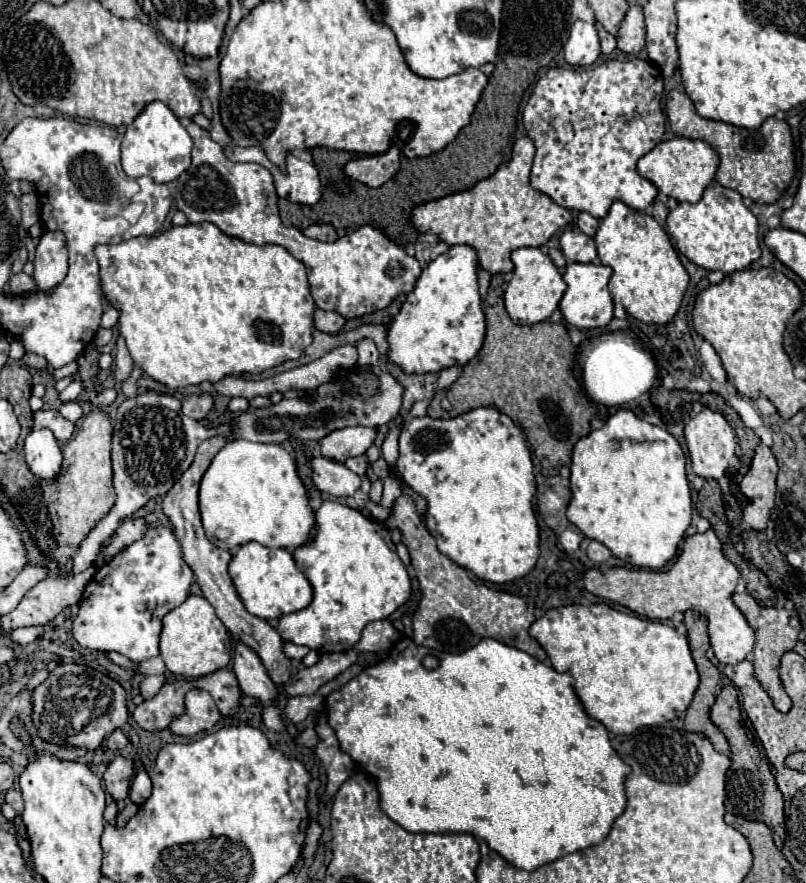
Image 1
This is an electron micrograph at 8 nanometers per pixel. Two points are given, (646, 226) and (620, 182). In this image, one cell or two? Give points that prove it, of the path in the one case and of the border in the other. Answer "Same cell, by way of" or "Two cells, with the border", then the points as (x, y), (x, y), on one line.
Two cells, with the border (599, 220), (607, 215), (611, 203), (616, 200), (623, 201), (623, 203), (637, 211), (647, 211)

